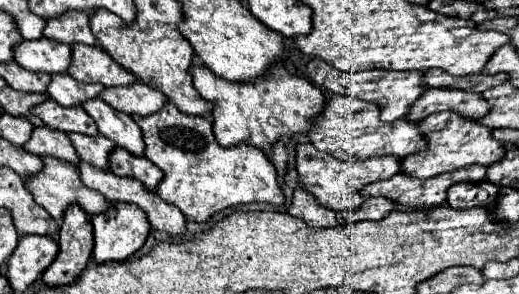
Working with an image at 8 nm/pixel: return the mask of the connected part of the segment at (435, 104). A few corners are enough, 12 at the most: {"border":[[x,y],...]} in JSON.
{"border":[[428,89],[406,119],[456,111],[482,119],[490,103],[482,93]]}

